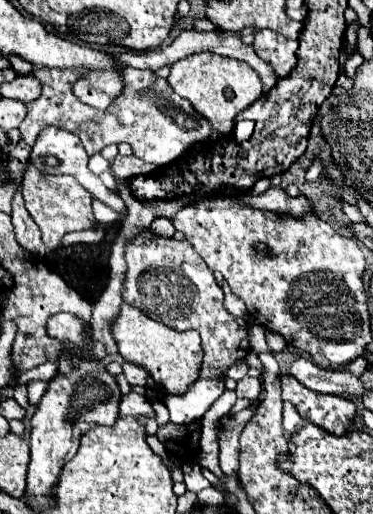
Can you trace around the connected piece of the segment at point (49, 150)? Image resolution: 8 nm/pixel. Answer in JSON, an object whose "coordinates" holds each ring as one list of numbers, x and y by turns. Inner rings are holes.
{"coordinates":[[58,127,42,129,38,139,36,139,36,143,34,143,34,147,32,147,30,161,34,163,34,167,38,167,40,171,46,171,50,175,72,175,74,179,78,179,78,183,82,183,82,187,86,187,86,191,92,193,92,197,104,201,110,209,120,211,120,215,126,217,126,205,120,199,120,195,110,191,110,189,106,189,104,183,96,175,92,175,88,171,88,153,84,151,84,147,82,147,82,143,80,143,80,139,76,135,70,135,68,131,62,131]]}

